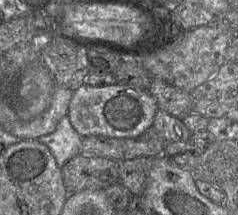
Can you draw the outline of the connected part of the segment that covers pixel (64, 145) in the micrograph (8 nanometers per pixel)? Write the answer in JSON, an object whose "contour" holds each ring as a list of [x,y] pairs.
{"contour":[[[67,115],[60,120],[54,132],[37,140],[50,149],[60,169],[82,151],[82,137],[75,131]]]}

